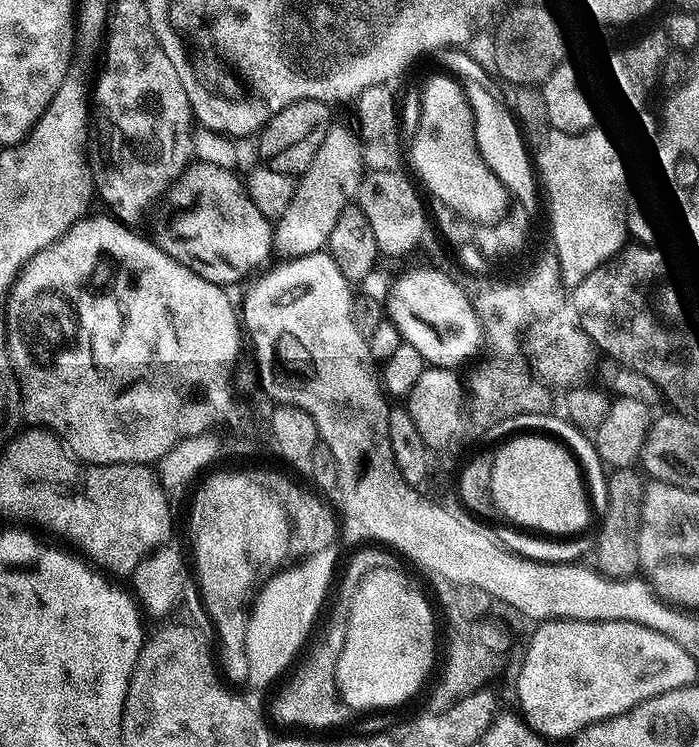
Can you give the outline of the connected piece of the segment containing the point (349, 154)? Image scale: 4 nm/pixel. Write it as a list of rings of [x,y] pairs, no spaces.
[[[340,124],[334,125],[333,128],[327,128],[328,127],[325,127],[323,129],[323,132],[325,131],[324,137],[322,137],[323,132],[319,137],[318,143],[316,144],[316,153],[308,168],[300,173],[298,179],[295,181],[292,194],[288,197],[288,204],[285,206],[283,214],[275,217],[274,220],[270,244],[274,252],[276,248],[277,254],[284,260],[293,260],[299,256],[314,254],[315,252],[321,251],[321,249],[327,245],[330,230],[334,228],[334,222],[338,220],[338,214],[342,214],[342,210],[346,207],[346,200],[344,200],[344,184],[349,184],[349,186],[355,185],[358,177],[361,175],[361,145],[358,143],[353,129],[351,132],[350,129],[343,128]]]

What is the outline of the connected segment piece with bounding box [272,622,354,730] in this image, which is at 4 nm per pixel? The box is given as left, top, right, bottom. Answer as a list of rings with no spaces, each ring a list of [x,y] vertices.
[[[338,622],[324,636],[324,641],[313,650],[308,656],[308,661],[297,670],[292,676],[292,681],[281,690],[272,704],[272,716],[280,724],[285,724],[285,729],[300,730],[296,728],[340,728],[351,716],[354,716],[353,709],[349,708],[340,699],[340,692],[336,689],[336,663],[338,654],[342,652],[344,645],[344,624]]]

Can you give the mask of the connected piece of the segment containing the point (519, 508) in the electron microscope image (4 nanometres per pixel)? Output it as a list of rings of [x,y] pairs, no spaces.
[[[538,434],[513,435],[507,442],[501,443],[499,445],[501,448],[494,452],[488,491],[491,507],[496,507],[508,519],[505,521],[517,529],[547,534],[552,538],[565,538],[583,533],[583,528],[588,524],[590,498],[586,493],[585,483],[582,481],[582,469],[576,463],[576,457],[563,443],[534,435]]]

